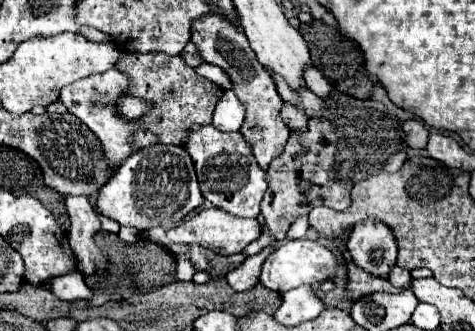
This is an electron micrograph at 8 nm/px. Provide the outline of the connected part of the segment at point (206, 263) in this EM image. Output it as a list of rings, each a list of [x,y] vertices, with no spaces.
[[[188,244],[186,254],[188,254],[188,260],[192,262],[194,270],[196,272],[208,272],[210,278],[226,276],[230,270],[238,268],[246,258],[244,252],[234,254],[234,256],[220,256],[220,254],[212,252],[200,244]]]

